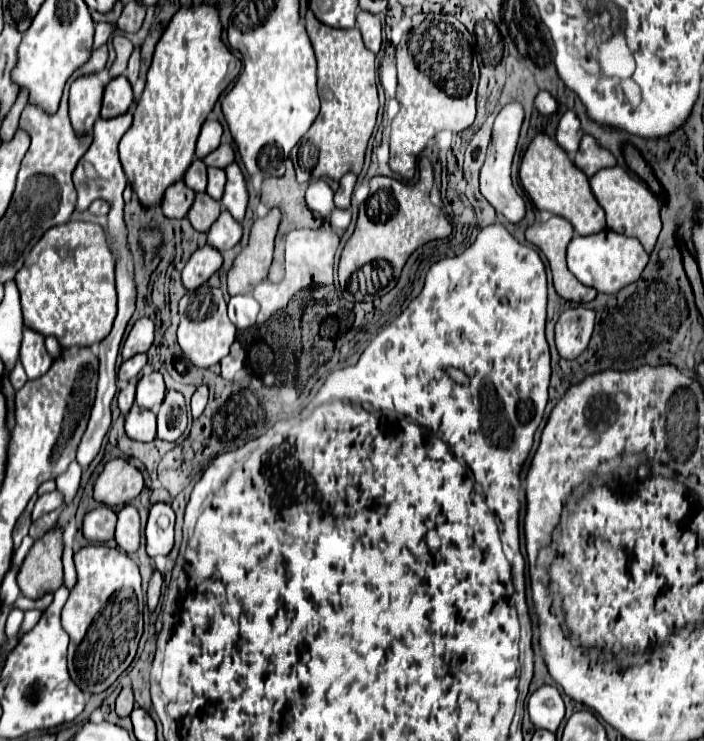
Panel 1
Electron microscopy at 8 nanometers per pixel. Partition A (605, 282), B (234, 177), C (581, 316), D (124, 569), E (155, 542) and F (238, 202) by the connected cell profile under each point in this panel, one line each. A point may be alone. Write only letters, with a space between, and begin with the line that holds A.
A
B F
C
D
E

